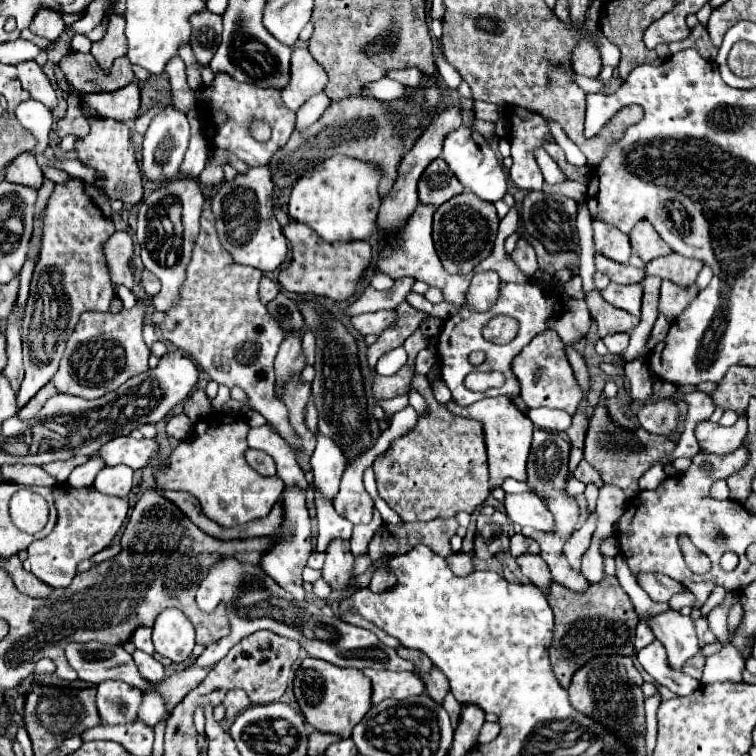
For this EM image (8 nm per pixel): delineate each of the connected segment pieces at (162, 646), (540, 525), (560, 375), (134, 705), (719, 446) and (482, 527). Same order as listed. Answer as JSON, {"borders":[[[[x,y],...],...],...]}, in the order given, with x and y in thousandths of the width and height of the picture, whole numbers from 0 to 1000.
{"borders":[[[[218,806],[202,829],[205,864],[224,869],[229,877],[245,874],[258,856],[258,832],[234,806]]],[[[708,652],[668,655],[668,676],[673,687],[689,697],[705,697],[718,705],[734,702],[734,687]]],[[[724,438],[724,440],[716,440],[713,446],[708,446],[687,467],[687,472],[681,472],[679,493],[684,496],[684,501],[689,507],[689,528],[694,530],[694,536],[700,541],[724,538],[724,541],[742,541],[742,544],[750,544],[753,549],[761,549],[761,544],[771,528],[771,517],[769,517],[750,476],[746,454],[734,438]]],[[[136,901],[128,906],[128,938],[136,948],[136,959],[176,956],[184,938],[187,911],[160,901]]],[[[980,552],[970,565],[959,565],[954,573],[954,562],[948,560],[938,560],[938,557],[927,557],[919,567],[919,578],[925,583],[927,599],[948,599],[948,602],[962,602],[970,594],[980,591],[983,578],[988,575],[988,560]]],[[[655,676],[649,684],[631,684],[631,708],[628,708],[628,737],[647,739],[665,729],[673,721],[673,687],[663,676]]]]}

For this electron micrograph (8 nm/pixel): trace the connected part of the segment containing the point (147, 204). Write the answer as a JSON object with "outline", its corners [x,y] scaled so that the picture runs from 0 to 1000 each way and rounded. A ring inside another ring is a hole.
{"outline":[[[234,231],[226,239],[213,242],[197,261],[192,261],[181,279],[181,319],[187,327],[187,343],[192,356],[205,361],[213,372],[213,385],[200,393],[200,403],[205,411],[221,411],[231,403],[237,393],[237,377],[242,377],[245,356],[253,345],[253,332],[258,324],[258,313],[263,311],[263,282],[269,276],[269,255],[263,239],[258,234]],[[224,274],[239,274],[239,306],[231,306],[226,287],[221,284]]]}

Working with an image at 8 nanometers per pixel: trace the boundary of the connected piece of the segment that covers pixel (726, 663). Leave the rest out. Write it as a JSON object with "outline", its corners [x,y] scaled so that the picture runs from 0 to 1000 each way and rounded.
{"outline":[[[959,851],[946,866],[935,869],[935,880],[930,888],[927,906],[948,903],[948,901],[980,901],[978,890],[983,888],[985,874],[980,864],[970,856],[970,851]]]}

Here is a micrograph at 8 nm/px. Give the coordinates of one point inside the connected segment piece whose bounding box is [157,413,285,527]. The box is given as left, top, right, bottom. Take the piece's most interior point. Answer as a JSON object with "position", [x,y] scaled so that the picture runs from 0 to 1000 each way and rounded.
{"position":[279,615]}

